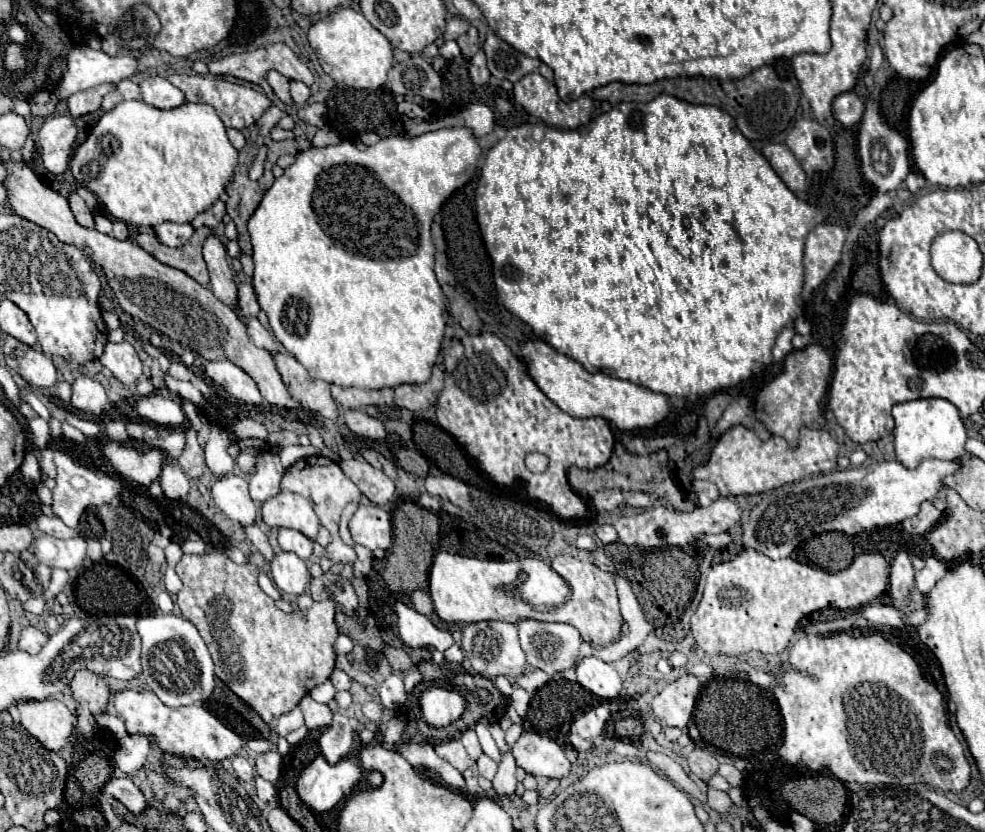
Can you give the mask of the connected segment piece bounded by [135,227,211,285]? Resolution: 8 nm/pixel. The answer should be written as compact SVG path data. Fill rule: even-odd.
M201 227L189 239L189 243L185 243L183 247L177 247L177 249L161 245L155 237L145 235L145 233L139 233L135 241L137 241L137 245L141 245L143 249L147 249L155 259L163 261L165 265L171 265L175 269L185 271L189 277L193 277L201 285L209 285L207 265L205 265L203 255L201 255L201 245L203 245L203 241L209 235L211 235L211 229L209 227Z

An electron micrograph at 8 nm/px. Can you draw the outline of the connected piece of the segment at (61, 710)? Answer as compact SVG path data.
M55 699L19 703L21 725L49 751L61 751L73 735L71 711Z

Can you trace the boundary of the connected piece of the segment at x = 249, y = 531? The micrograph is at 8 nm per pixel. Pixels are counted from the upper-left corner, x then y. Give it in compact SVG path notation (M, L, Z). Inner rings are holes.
M255 524L245 528L246 535L252 544L261 552L261 554L269 561L274 557L274 551L268 542L267 536Z

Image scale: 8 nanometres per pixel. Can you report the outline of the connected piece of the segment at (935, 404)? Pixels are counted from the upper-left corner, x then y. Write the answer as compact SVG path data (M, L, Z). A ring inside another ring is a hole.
M917 399L897 403L893 407L893 419L895 453L907 469L915 469L923 459L961 459L967 453L967 431L959 415L959 409L945 399Z

